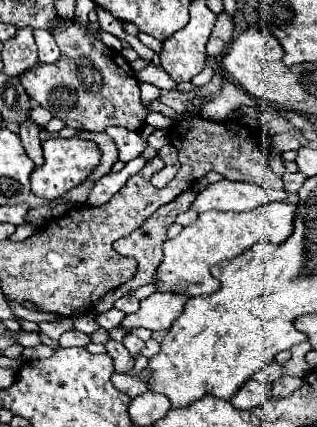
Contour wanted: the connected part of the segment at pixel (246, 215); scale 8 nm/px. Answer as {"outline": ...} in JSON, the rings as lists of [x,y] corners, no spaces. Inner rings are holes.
{"outline":[[[269,202],[261,204],[249,212],[217,212],[209,210],[199,214],[197,222],[185,226],[181,234],[173,240],[163,244],[163,262],[157,268],[157,290],[163,292],[177,292],[185,296],[201,296],[213,294],[219,284],[211,278],[209,268],[223,262],[233,260],[257,242],[273,242],[283,244],[293,234],[293,220],[295,220],[295,204],[287,202]]]}

